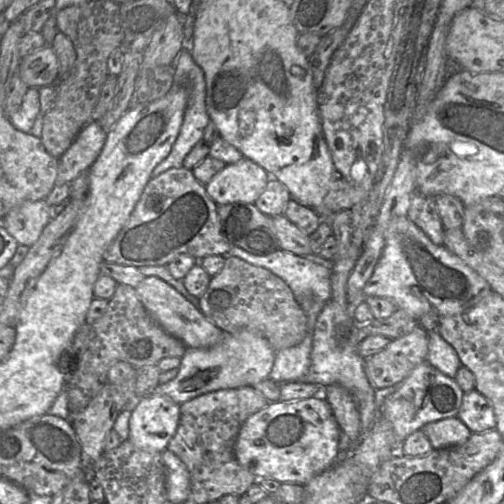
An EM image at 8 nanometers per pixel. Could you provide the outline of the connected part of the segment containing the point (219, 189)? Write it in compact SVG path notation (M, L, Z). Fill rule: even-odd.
M243 157L237 163L226 165L205 188L217 205L254 204L270 178L271 175L265 169Z

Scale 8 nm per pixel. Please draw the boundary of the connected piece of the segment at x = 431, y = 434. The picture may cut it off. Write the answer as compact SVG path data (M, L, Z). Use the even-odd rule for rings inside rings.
M457 416L428 423L421 430L429 439L433 450L464 444L472 434Z

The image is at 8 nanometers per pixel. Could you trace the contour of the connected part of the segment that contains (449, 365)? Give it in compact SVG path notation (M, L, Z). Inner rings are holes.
M438 330L428 334L427 362L450 378L455 378L462 366L455 349L440 335Z

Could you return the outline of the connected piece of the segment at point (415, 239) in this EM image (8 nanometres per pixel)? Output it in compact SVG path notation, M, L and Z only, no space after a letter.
M408 216L396 217L386 233L386 244L373 274L363 288L363 298L383 297L392 300L398 309L419 319L428 312L437 312L439 318L458 315L473 306L491 289L490 285L461 258L445 245L436 245Z

